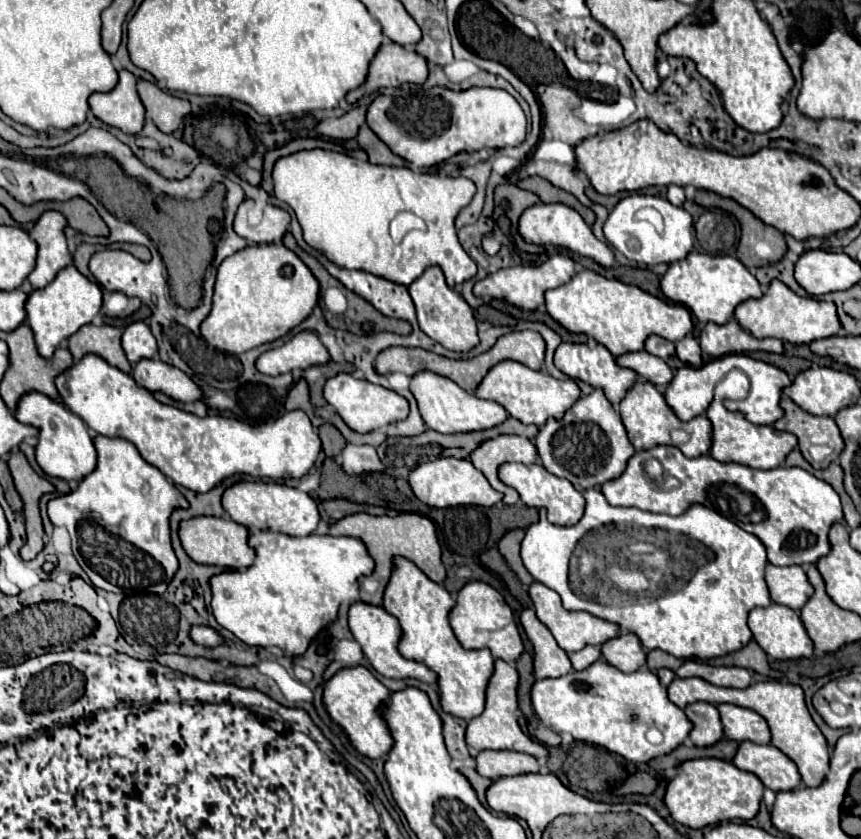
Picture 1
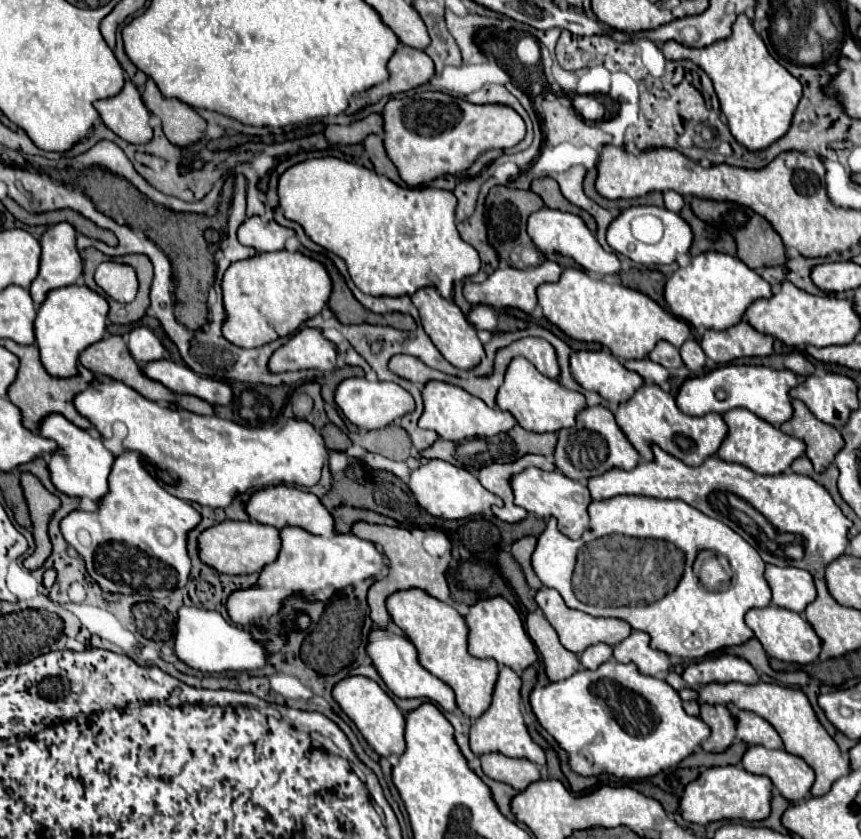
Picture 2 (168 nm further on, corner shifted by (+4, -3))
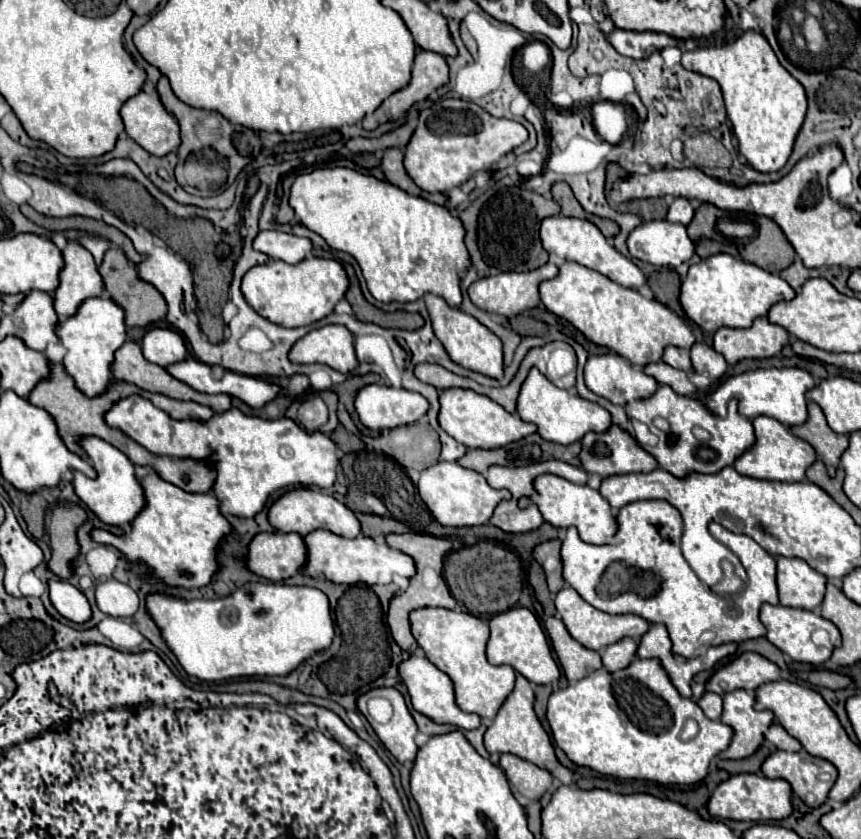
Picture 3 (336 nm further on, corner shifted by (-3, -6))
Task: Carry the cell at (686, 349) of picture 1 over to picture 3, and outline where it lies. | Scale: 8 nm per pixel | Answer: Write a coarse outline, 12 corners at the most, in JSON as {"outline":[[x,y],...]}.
{"outline":[[697,342],[690,349],[696,371],[720,379],[728,363],[710,345]]}

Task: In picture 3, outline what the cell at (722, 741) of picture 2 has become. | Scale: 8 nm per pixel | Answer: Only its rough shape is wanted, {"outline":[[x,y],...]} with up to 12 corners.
{"outline":[[724,695],[722,723],[734,729],[720,759],[744,759],[774,721],[756,711],[754,695]]}

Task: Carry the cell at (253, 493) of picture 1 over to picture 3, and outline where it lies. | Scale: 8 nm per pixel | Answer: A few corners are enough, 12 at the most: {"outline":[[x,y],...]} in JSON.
{"outline":[[292,489],[268,509],[282,533],[326,529],[358,537],[356,515],[334,497]]}

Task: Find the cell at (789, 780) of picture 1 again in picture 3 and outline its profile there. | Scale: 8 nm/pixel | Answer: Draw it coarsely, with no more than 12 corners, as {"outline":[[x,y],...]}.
{"outline":[[804,749],[774,751],[762,763],[808,807],[824,803],[836,767]]}

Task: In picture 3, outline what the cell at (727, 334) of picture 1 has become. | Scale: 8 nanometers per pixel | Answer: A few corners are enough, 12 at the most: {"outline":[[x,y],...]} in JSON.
{"outline":[[758,317],[748,329],[722,327],[714,349],[728,365],[774,357],[786,329]]}

